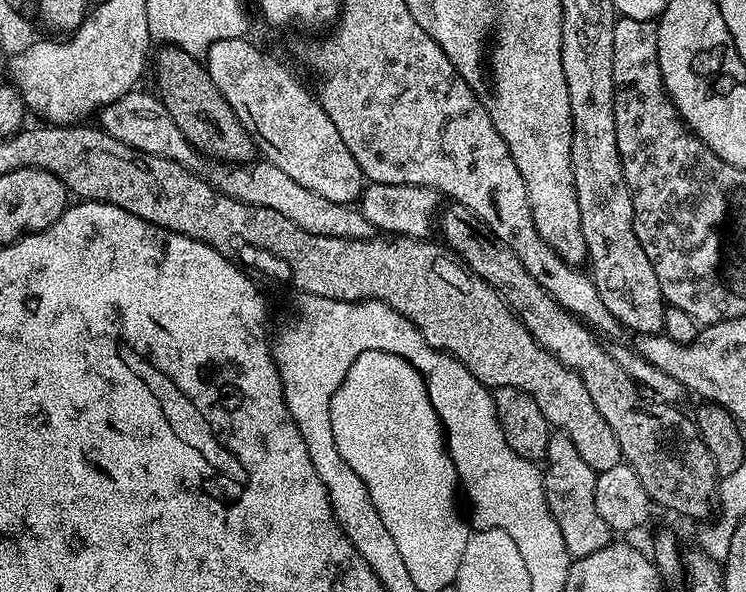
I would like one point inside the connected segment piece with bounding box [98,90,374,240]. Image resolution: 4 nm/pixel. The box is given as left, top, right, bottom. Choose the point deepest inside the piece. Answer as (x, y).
(138, 118)

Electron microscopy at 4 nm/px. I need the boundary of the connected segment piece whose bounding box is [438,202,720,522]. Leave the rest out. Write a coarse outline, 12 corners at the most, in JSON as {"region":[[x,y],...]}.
{"region":[[452,202],[439,239],[582,378],[649,501],[707,521],[695,421],[644,395],[597,333]]}

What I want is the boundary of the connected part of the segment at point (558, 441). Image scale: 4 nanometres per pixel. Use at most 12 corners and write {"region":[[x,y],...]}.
{"region":[[566,433],[548,437],[544,493],[569,557],[614,533],[594,506],[598,475]]}

